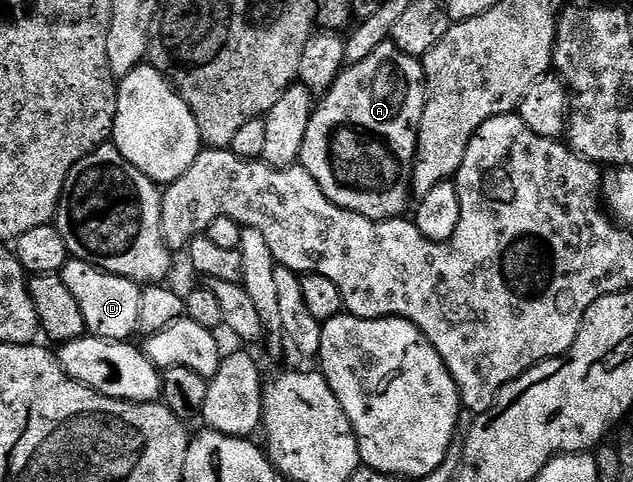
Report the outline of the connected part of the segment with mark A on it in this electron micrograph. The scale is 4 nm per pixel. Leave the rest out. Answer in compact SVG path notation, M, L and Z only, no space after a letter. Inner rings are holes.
M391 41L378 45L378 49L374 49L374 53L370 53L370 57L366 57L366 61L353 63L347 69L341 71L327 95L315 104L310 117L310 129L306 129L306 137L302 141L302 153L298 160L299 166L304 167L306 173L310 173L310 177L314 177L314 181L318 181L318 189L322 189L322 193L326 193L326 197L330 197L330 201L334 201L334 205L358 213L367 219L401 218L405 214L404 210L408 207L408 199L410 200L412 195L412 166L416 163L416 142L418 141L418 129L424 112L425 98L426 80L424 78L423 62L419 58L408 56L402 50L396 48Z

